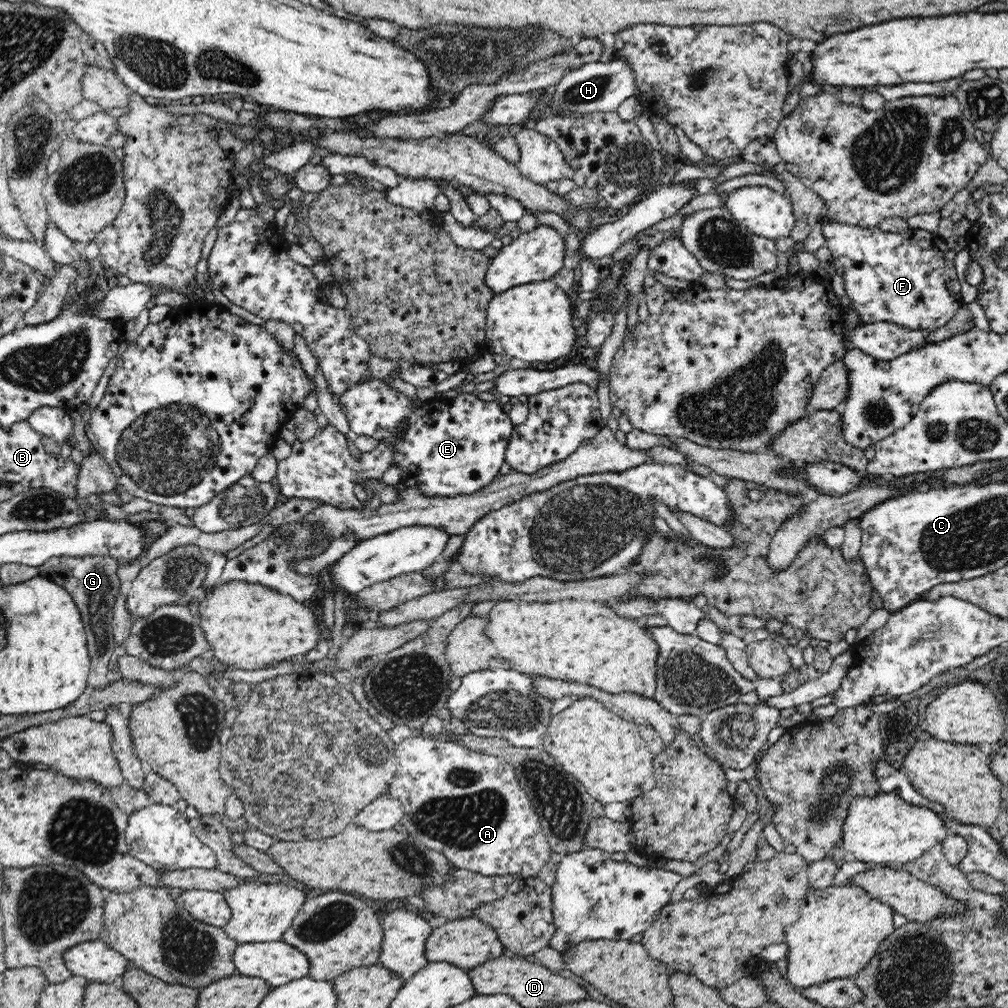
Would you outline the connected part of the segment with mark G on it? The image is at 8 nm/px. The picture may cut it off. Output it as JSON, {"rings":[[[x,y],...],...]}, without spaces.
{"rings":[[[86,554],[86,556],[52,556],[48,560],[44,560],[38,566],[38,575],[46,577],[50,581],[54,581],[59,587],[62,587],[72,595],[76,606],[80,612],[83,624],[85,625],[85,632],[87,637],[87,648],[90,658],[90,670],[88,675],[88,685],[94,688],[106,687],[109,683],[106,674],[108,674],[108,662],[112,658],[117,645],[113,641],[113,616],[118,595],[121,595],[122,580],[118,577],[118,568],[120,564],[113,556],[94,556],[93,554]]]}

